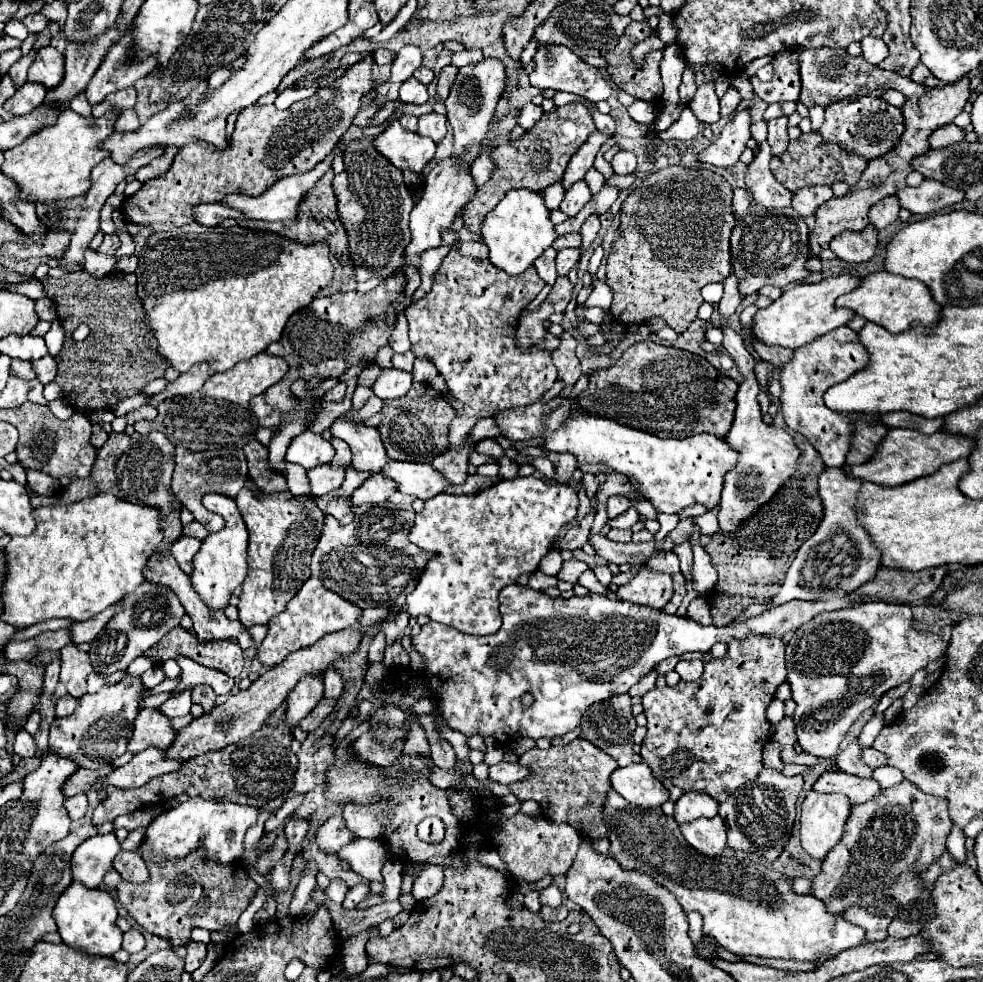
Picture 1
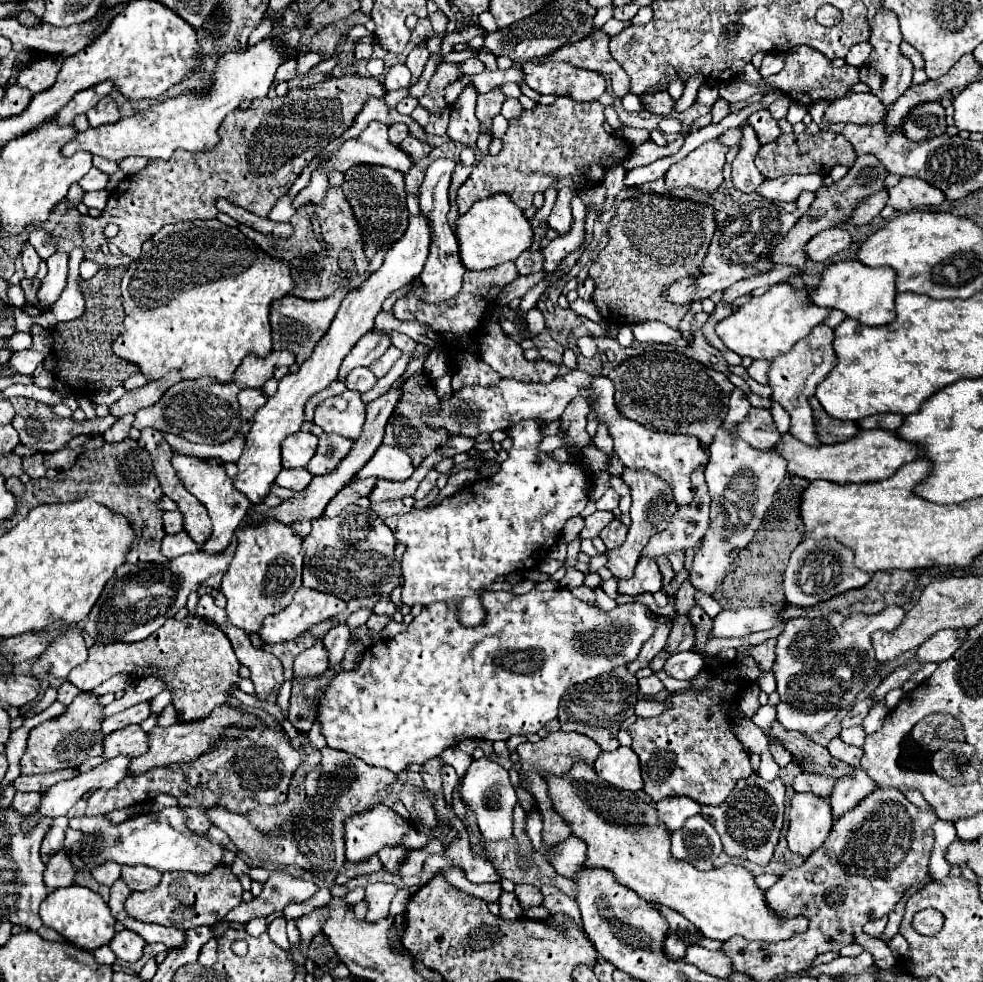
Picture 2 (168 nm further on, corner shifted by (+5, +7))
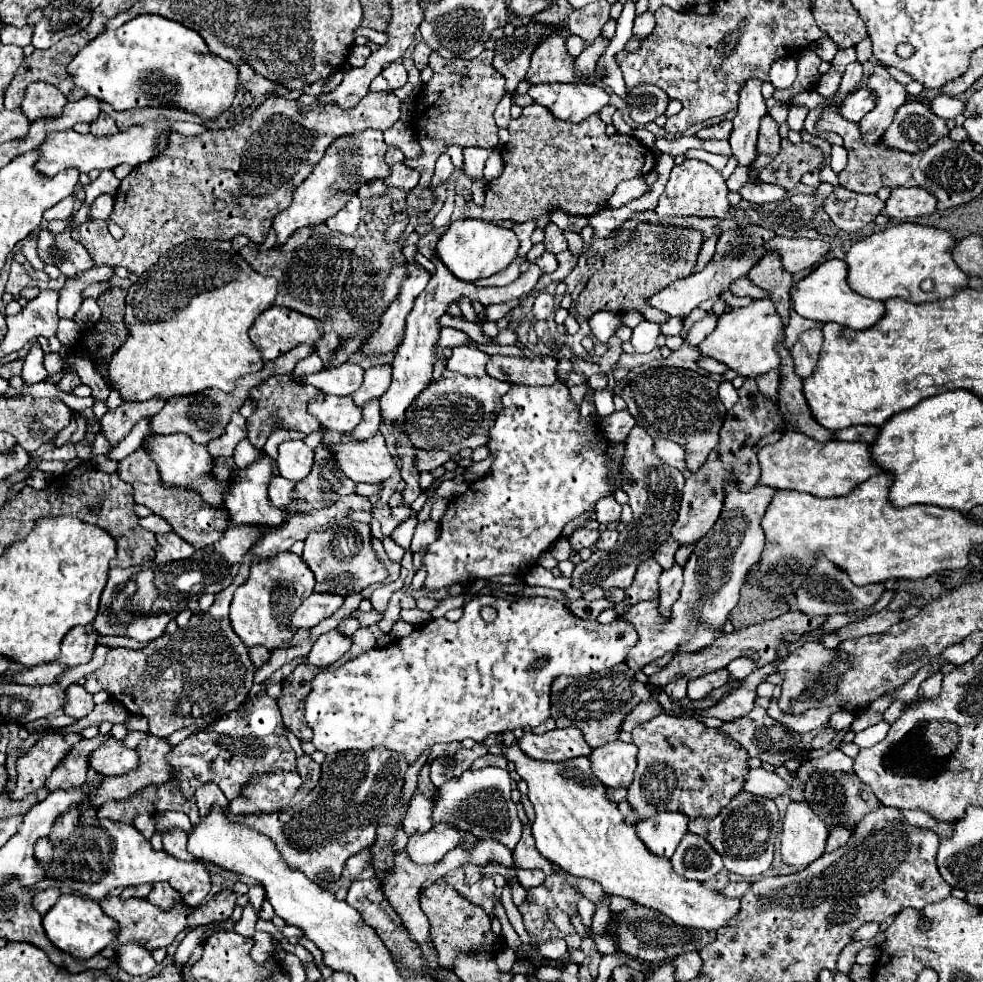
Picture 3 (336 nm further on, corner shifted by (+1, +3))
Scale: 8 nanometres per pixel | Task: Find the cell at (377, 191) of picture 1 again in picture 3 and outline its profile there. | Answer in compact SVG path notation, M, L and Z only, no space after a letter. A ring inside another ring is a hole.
M373 179L373 181L367 181L363 183L359 189L357 189L357 195L365 195L365 199L373 199L373 197L379 197L387 191L387 185L385 185L385 179Z

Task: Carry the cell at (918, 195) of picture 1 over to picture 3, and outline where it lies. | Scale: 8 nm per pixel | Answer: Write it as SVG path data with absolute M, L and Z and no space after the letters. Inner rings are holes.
M897 187L891 191L891 197L885 203L885 215L897 221L915 219L937 211L937 199L927 189L917 187Z

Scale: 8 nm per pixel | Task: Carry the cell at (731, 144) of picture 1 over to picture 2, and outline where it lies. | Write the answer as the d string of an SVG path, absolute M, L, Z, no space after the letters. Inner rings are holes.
M711 139L691 151L685 159L671 165L665 175L665 185L669 191L677 187L689 187L695 191L703 191L705 195L713 197L723 183L723 165L729 147Z

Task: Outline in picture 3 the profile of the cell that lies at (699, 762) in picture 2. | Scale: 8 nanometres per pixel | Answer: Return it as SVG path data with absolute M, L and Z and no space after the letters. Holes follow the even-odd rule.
M661 713L633 729L633 743L639 747L637 769L627 801L637 809L639 821L655 811L681 811L687 817L715 817L733 795L745 785L749 753L737 741L707 727L697 715Z

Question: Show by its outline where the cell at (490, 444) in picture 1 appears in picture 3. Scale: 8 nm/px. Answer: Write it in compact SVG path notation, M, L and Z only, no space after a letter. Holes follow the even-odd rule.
M421 449L417 453L417 469L419 471L433 471L433 469L445 465L449 459L451 459L451 453L447 453L447 451L435 451L435 449L425 451L425 449Z

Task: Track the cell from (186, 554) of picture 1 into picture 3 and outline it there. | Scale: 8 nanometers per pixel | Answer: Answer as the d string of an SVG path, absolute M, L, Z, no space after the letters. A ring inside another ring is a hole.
M177 533L169 535L157 535L157 549L155 549L155 563L169 563L169 561L179 561L179 559L189 559L195 549L181 539Z

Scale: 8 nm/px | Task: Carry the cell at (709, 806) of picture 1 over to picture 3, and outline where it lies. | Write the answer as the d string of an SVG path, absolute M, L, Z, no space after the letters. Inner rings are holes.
M661 811L651 819L639 821L637 831L641 833L641 841L649 845L651 853L671 857L687 831L689 817L679 811Z

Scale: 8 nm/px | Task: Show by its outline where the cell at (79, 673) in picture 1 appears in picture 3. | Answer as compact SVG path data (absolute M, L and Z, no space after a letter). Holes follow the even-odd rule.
M91 625L73 627L61 641L61 655L55 659L63 667L77 667L91 661L97 633Z

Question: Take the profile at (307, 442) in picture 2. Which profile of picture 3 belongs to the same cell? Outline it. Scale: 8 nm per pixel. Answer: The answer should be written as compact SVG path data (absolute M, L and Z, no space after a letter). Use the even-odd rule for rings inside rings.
M285 441L279 445L277 467L279 475L291 481L301 481L309 475L313 465L313 449L305 445L305 441Z

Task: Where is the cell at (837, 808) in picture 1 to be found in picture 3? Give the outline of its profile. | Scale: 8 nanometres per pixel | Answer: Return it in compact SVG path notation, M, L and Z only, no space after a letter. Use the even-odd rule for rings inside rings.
M807 801L789 803L783 817L781 859L787 865L805 869L825 853L829 827L813 813Z

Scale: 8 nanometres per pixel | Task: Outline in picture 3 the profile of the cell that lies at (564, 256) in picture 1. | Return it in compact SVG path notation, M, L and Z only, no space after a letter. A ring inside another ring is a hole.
M549 251L543 253L541 257L537 257L535 263L539 265L539 269L541 269L543 273L553 273L553 271L557 271L557 267L559 267L557 255L555 255L555 253L549 253Z

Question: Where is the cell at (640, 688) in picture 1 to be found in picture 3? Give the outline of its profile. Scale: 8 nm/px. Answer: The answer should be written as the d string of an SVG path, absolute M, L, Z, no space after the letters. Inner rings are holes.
M673 565L669 571L663 571L661 581L661 597L659 597L659 613L661 617L671 617L671 605L679 599L679 591L683 587L683 569L679 565Z

